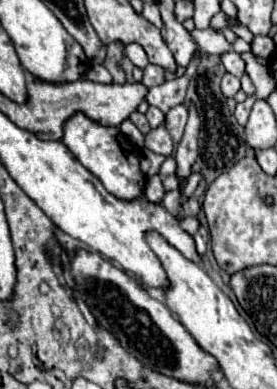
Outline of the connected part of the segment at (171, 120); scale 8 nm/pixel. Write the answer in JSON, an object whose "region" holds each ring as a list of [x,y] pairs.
{"region":[[[175,105],[165,113],[165,127],[167,127],[167,131],[175,143],[181,141],[185,121],[187,121],[187,107],[185,105]]]}

